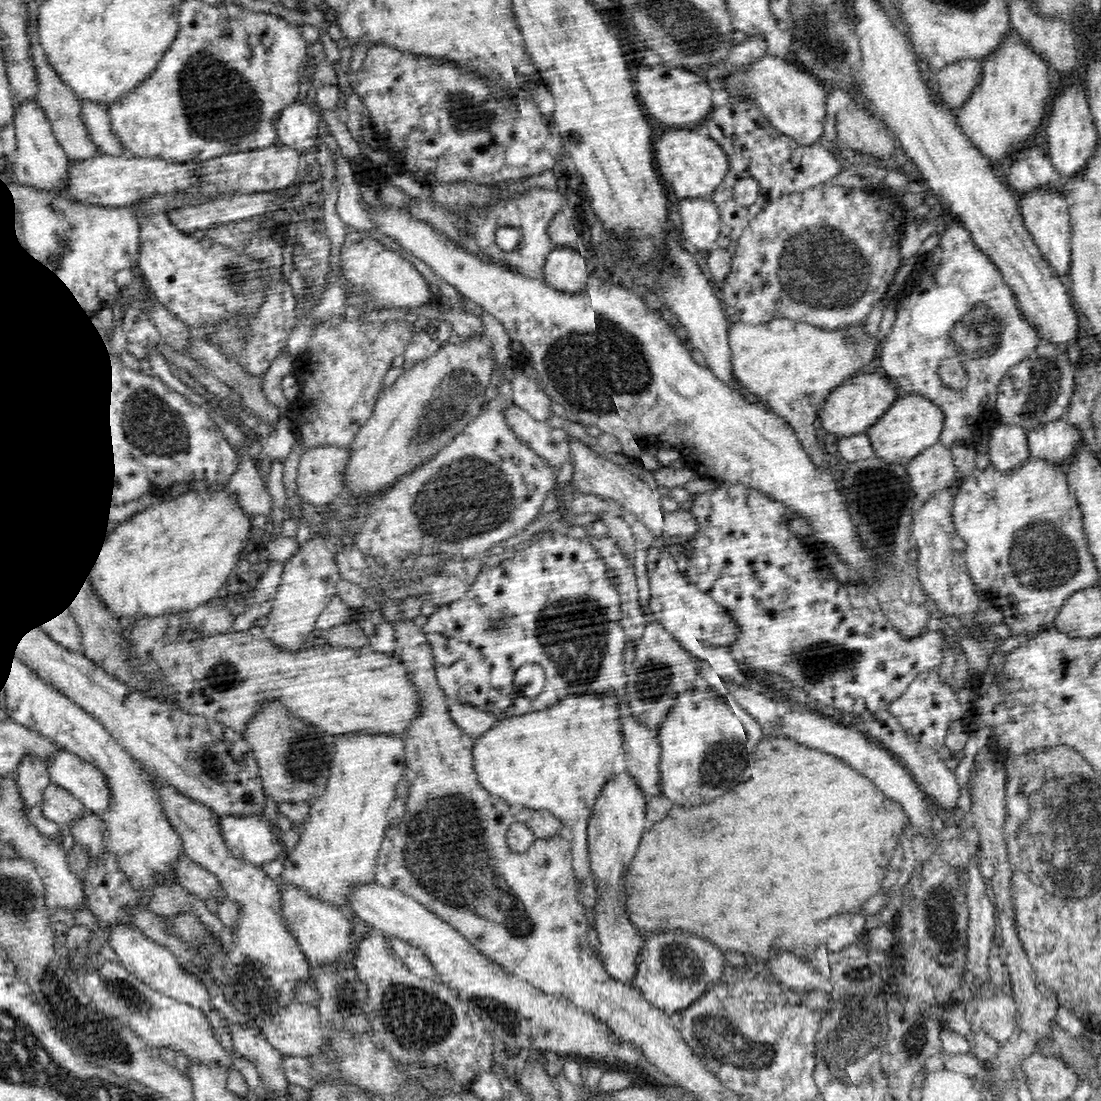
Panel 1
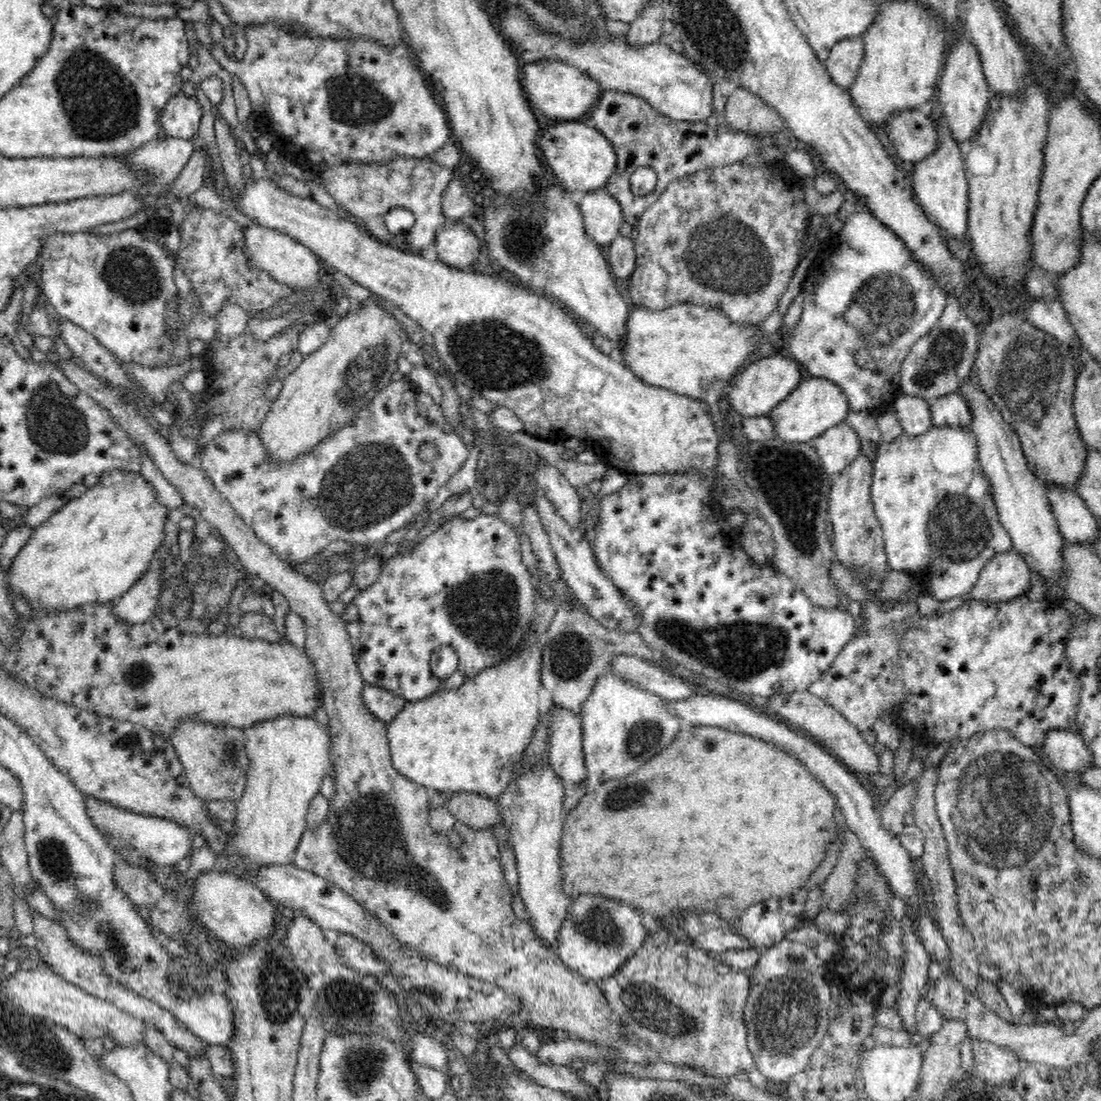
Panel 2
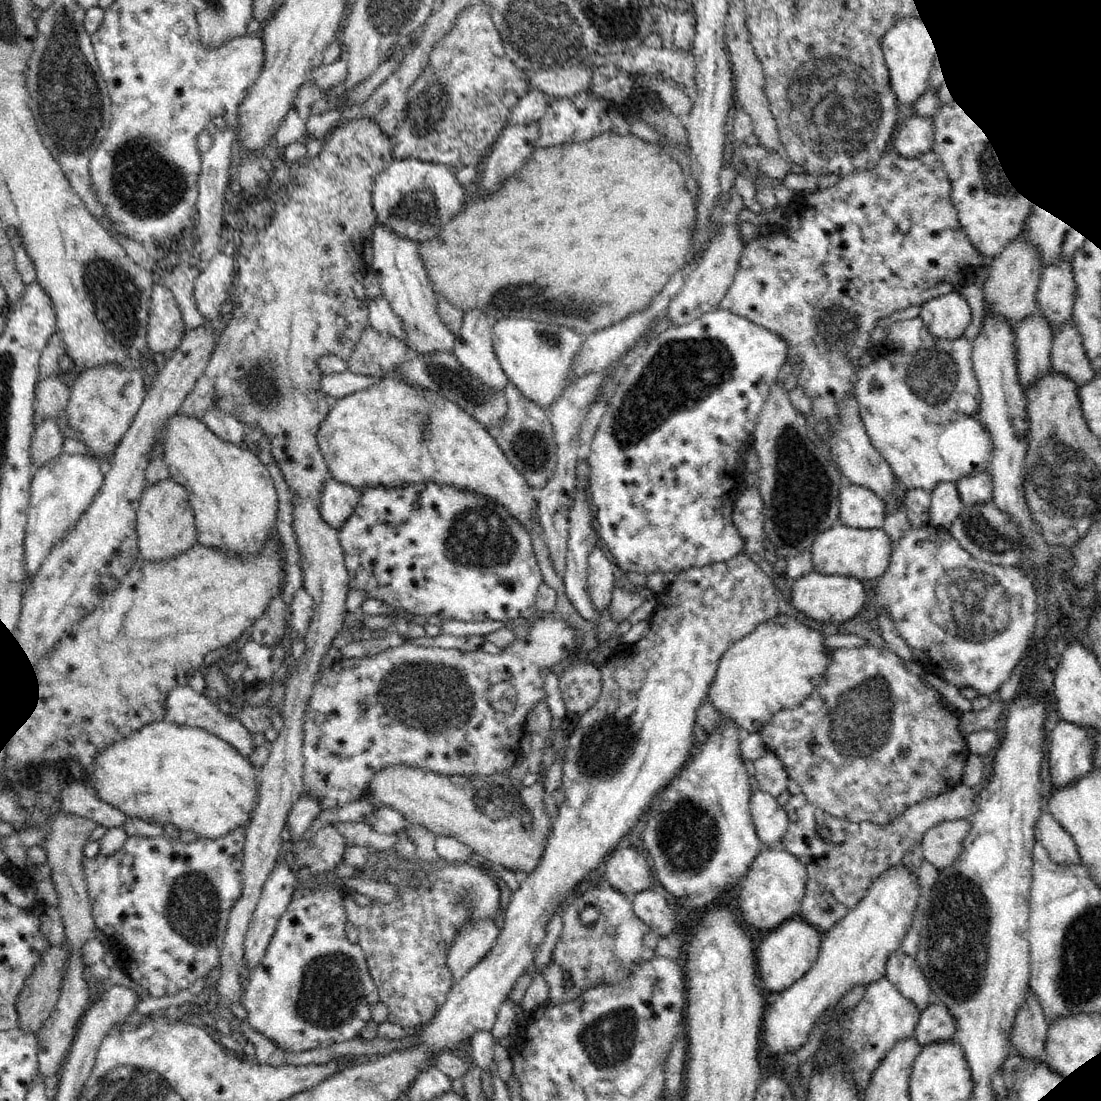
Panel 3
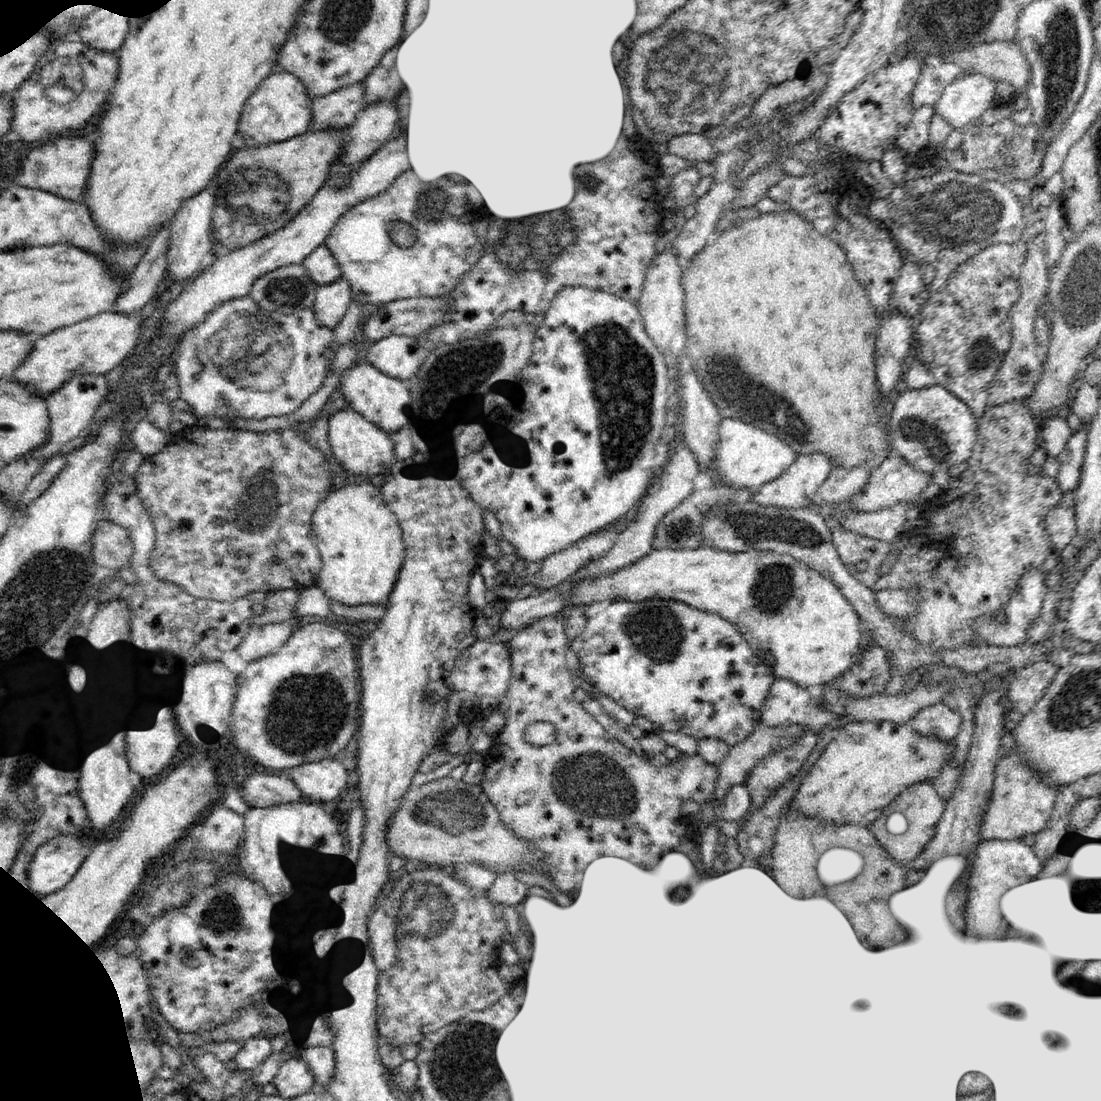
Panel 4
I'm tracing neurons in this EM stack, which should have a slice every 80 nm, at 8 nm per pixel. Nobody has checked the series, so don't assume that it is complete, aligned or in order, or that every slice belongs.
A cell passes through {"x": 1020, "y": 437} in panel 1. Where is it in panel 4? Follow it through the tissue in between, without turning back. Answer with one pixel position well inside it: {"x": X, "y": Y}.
{"x": 332, "y": 300}

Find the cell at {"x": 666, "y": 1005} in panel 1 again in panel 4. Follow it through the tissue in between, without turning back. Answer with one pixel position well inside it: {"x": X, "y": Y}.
{"x": 933, "y": 430}

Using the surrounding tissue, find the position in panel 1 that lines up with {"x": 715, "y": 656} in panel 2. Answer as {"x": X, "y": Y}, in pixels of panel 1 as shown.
{"x": 792, "y": 669}

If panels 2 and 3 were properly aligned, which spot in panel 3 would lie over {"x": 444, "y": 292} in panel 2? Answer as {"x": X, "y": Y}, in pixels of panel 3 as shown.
{"x": 596, "y": 828}

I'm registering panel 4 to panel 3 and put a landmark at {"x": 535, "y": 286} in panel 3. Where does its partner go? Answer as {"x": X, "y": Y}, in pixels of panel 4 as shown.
{"x": 786, "y": 404}

